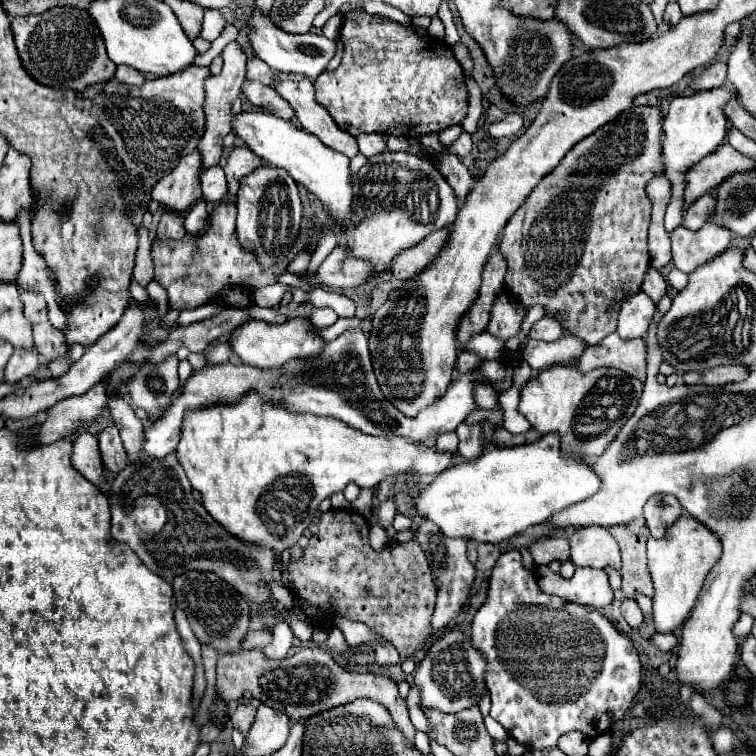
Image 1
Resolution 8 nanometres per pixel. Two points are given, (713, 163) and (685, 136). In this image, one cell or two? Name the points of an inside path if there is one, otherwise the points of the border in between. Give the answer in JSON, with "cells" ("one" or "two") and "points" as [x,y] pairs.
{"cells":"two","points":[[683,213],[683,193],[688,170],[700,162],[702,158],[715,152],[723,143]]}

